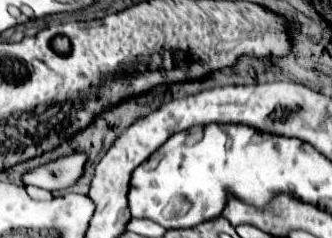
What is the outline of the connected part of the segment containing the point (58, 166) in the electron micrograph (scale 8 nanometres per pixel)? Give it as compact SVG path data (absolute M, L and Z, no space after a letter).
M74 153L70 157L52 161L44 167L30 171L28 175L24 175L24 183L36 185L36 187L42 187L42 189L48 189L48 191L64 189L64 187L70 187L78 181L78 177L82 175L84 163L86 163L86 155Z

